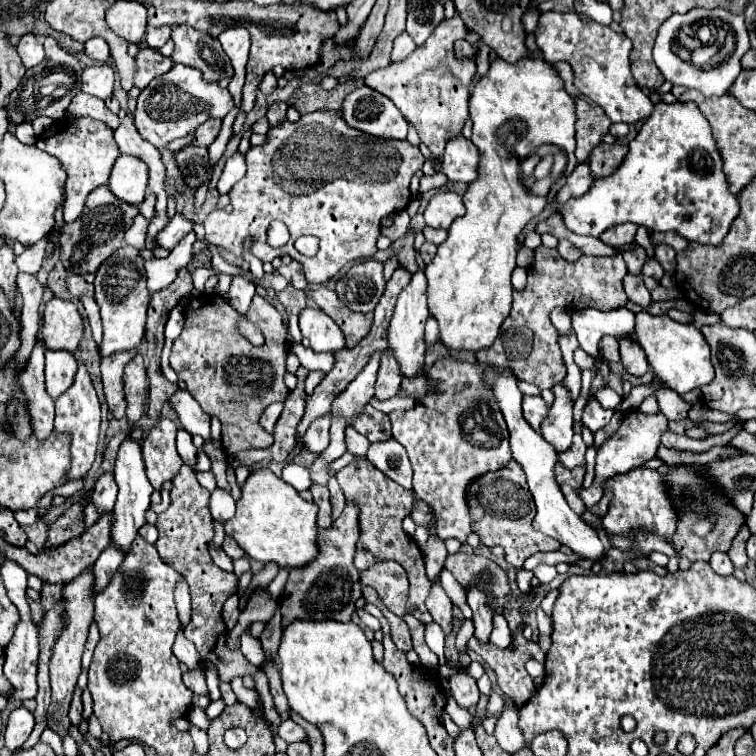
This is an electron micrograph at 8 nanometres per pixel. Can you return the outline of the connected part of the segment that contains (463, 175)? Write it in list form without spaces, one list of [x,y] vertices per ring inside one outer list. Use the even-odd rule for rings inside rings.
[[[464,136],[448,142],[444,158],[446,160],[442,160],[442,172],[448,176],[448,180],[470,184],[478,178],[480,152]]]

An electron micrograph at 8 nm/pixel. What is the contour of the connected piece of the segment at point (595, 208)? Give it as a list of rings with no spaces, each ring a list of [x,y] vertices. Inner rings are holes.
[[[658,102],[612,176],[598,178],[586,194],[570,198],[566,204],[550,200],[550,206],[572,232],[582,236],[598,238],[616,224],[634,222],[648,230],[676,232],[688,242],[710,246],[724,242],[730,224],[740,212],[738,196],[728,190],[724,164],[716,150],[710,122],[694,102]],[[706,156],[708,168],[700,168]]]

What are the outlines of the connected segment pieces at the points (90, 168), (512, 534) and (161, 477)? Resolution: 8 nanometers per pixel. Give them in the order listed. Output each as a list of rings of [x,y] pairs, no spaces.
[[[64,116],[60,120],[56,120],[50,128],[46,128],[36,146],[52,156],[56,156],[66,172],[68,172],[68,180],[66,180],[66,202],[64,202],[64,222],[74,222],[84,208],[86,196],[98,188],[104,186],[110,178],[110,170],[116,162],[116,158],[120,156],[120,150],[116,146],[116,140],[112,138],[112,128],[108,128],[104,122],[92,120],[92,118],[74,118],[74,116]]]
[[[510,462],[500,472],[486,474],[478,480],[480,486],[478,492],[468,490],[468,502],[470,502],[470,514],[474,520],[474,532],[480,536],[482,544],[486,546],[502,546],[506,560],[514,568],[522,568],[524,560],[532,556],[534,552],[548,552],[558,550],[562,544],[556,542],[556,538],[548,538],[532,528],[532,518],[536,514],[536,506],[532,502],[532,494],[528,490],[524,470],[518,462]]]
[[[158,418],[140,442],[146,476],[154,490],[162,490],[162,484],[172,480],[182,466],[182,458],[176,452],[176,432],[178,428],[174,420]]]

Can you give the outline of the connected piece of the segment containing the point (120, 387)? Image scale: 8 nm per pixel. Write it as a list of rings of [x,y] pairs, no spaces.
[[[128,350],[124,354],[110,354],[102,358],[102,382],[104,394],[114,418],[124,414],[124,366],[138,354],[138,350]]]

